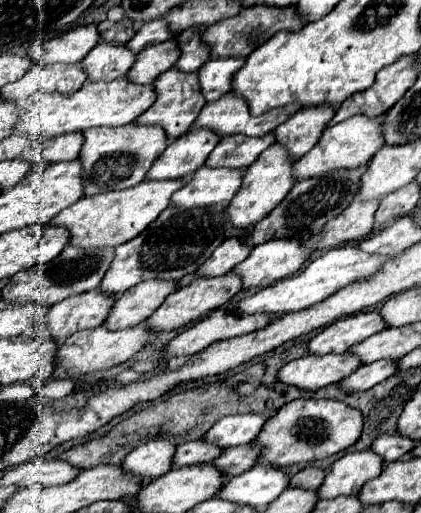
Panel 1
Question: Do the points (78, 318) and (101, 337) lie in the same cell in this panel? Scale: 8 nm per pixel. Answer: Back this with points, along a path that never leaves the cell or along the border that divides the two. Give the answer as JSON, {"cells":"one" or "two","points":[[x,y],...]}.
{"cells":"two","points":[[60,344],[65,343],[65,341],[68,338],[70,338],[70,336],[73,336],[76,332],[90,328],[97,328],[98,326],[104,325]]}

